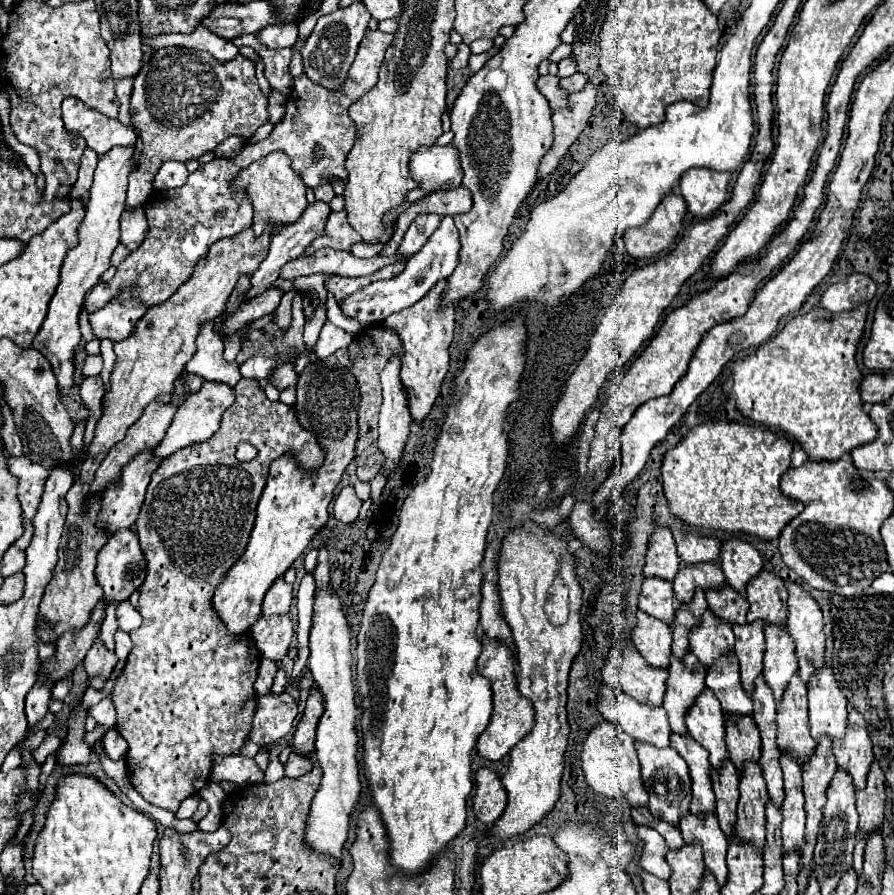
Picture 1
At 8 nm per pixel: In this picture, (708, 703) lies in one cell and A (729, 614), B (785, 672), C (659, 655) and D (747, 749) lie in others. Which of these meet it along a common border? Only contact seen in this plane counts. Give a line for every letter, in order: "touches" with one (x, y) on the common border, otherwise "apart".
A: apart
B: apart
C: apart
D: touches (723, 738)

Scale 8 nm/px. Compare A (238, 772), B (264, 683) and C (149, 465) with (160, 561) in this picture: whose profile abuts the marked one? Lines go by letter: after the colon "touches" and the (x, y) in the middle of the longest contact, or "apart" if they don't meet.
A: touches (220, 755)
B: touches (256, 678)
C: touches (145, 492)

